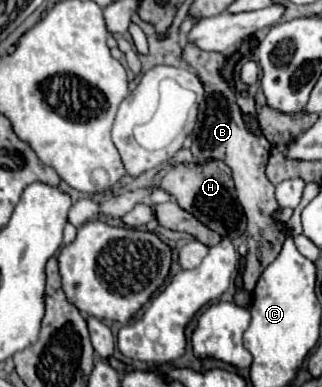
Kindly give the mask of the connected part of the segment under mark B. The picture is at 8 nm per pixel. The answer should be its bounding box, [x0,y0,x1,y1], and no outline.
[180,44,288,292]

